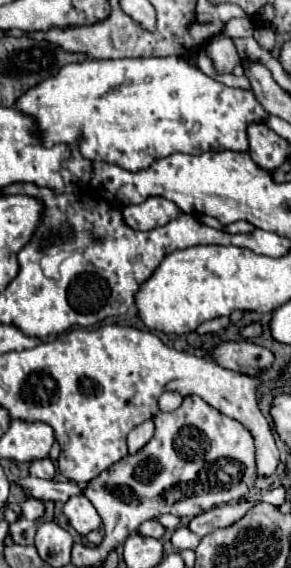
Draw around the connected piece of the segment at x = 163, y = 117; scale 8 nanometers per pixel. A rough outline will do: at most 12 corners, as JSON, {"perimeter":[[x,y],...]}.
{"perimeter":[[178,57],[62,67],[16,107],[142,171],[248,151],[252,89]]}

